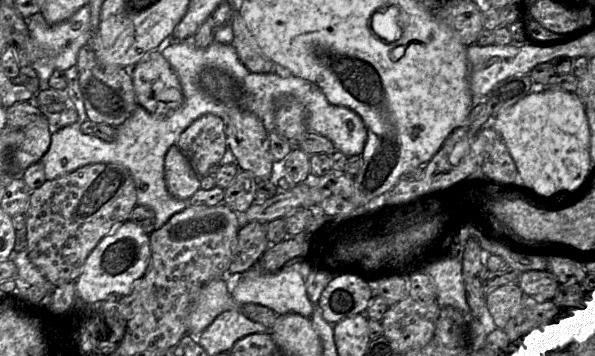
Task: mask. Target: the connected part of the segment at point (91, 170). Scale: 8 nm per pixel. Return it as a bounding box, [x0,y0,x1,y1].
[25,163,137,286]

